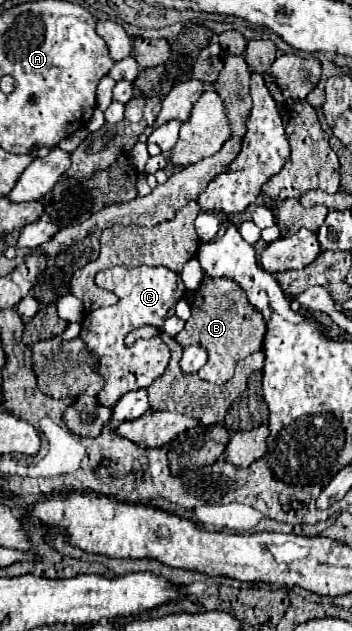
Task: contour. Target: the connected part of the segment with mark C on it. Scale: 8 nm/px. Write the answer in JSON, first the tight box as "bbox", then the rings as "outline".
{"bbox":[80,266,186,406],"outline":[[[140,266],[140,268],[108,268],[96,274],[96,284],[112,292],[120,298],[118,304],[108,308],[98,308],[86,314],[82,322],[80,338],[84,338],[86,346],[98,356],[98,370],[106,378],[104,388],[98,392],[98,402],[102,406],[114,406],[124,394],[140,388],[148,388],[158,376],[164,374],[168,362],[170,362],[170,350],[162,342],[160,334],[154,340],[146,340],[144,344],[136,344],[128,348],[124,344],[124,338],[130,330],[152,324],[158,328],[158,332],[164,330],[164,320],[168,316],[174,316],[176,302],[184,296],[186,288],[180,278],[180,274],[162,268],[162,266]]]}

